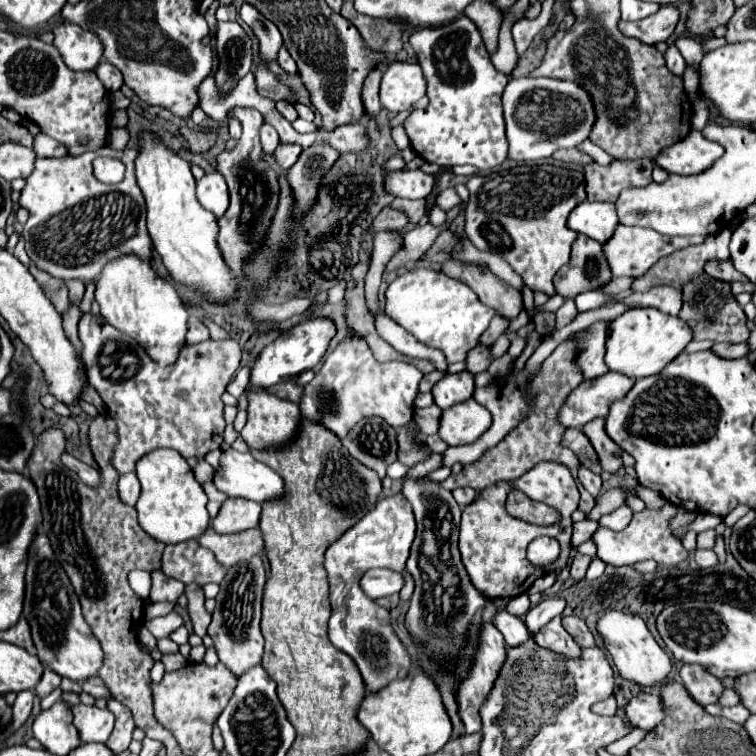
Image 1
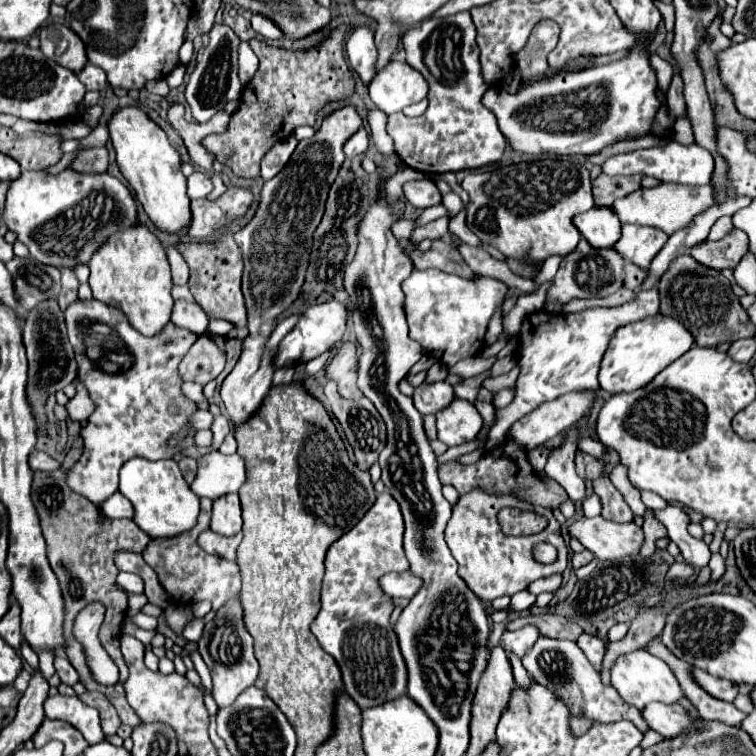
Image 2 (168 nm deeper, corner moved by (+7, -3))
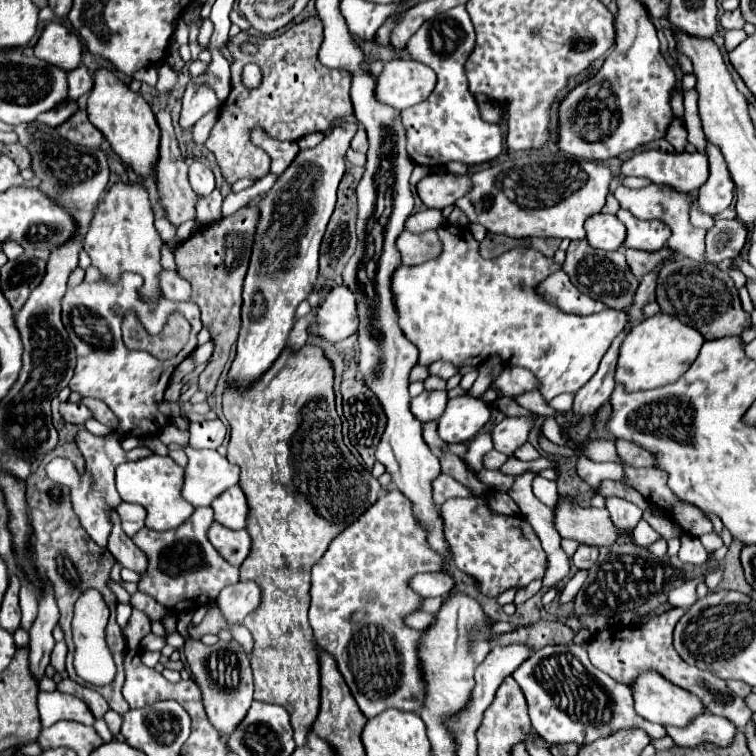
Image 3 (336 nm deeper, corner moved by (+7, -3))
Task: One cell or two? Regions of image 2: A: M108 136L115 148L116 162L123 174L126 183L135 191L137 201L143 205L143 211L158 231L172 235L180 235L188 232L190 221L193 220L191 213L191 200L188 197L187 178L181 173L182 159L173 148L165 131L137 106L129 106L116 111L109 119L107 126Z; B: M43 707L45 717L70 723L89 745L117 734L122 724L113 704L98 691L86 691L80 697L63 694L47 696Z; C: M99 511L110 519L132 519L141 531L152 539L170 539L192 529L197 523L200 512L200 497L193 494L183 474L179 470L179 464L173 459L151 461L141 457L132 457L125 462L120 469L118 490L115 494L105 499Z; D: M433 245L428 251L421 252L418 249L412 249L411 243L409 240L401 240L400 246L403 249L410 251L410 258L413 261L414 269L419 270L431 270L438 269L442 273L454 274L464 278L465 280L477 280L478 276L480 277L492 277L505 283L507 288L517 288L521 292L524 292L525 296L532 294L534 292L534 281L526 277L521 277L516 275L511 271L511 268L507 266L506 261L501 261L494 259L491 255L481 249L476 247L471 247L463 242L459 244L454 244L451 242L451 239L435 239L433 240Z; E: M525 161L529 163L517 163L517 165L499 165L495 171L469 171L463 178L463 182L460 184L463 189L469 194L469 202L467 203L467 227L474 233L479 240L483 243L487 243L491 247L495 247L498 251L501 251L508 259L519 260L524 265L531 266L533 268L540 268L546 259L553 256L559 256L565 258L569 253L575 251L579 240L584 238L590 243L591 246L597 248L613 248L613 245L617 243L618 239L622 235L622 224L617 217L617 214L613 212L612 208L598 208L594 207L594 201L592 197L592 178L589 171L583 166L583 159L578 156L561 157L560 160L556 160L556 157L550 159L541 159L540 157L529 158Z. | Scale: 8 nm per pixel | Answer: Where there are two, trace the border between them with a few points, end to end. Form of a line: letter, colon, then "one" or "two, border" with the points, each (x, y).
A: one
B: two, border (80, 697), (81, 701), (89, 704), (96, 710), (99, 715), (101, 730), (106, 735)
C: two, border (118, 489), (132, 505), (132, 518)
D: two, border (455, 245), (463, 261), (477, 276)
E: two, border (593, 207), (578, 213), (571, 220), (582, 237)

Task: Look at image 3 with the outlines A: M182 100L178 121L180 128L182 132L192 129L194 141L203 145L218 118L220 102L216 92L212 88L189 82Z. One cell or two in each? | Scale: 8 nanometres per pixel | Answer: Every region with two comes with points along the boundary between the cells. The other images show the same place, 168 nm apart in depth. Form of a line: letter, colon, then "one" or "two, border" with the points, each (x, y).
A: two, border (217, 110), (213, 109), (207, 112), (192, 128)

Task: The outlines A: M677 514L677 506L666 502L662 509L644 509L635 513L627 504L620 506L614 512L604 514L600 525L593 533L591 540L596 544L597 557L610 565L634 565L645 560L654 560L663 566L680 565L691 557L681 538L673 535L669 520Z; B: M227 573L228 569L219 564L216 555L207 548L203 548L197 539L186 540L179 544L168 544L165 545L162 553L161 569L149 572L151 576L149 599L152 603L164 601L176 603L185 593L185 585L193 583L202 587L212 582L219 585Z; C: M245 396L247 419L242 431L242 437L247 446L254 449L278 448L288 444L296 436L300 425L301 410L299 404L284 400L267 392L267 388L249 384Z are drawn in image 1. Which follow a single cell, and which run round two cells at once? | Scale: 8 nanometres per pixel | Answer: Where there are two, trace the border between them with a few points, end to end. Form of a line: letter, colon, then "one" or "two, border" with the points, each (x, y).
A: two, border (635, 513), (629, 522), (618, 530), (600, 525)
B: two, border (161, 568), (165, 575), (177, 579), (184, 585)
C: one

